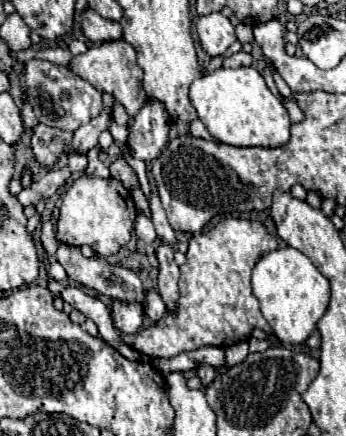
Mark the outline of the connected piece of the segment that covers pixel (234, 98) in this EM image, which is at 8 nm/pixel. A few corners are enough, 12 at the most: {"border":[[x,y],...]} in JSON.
{"border":[[252,66],[220,68],[188,96],[224,144],[280,148],[292,120]]}

